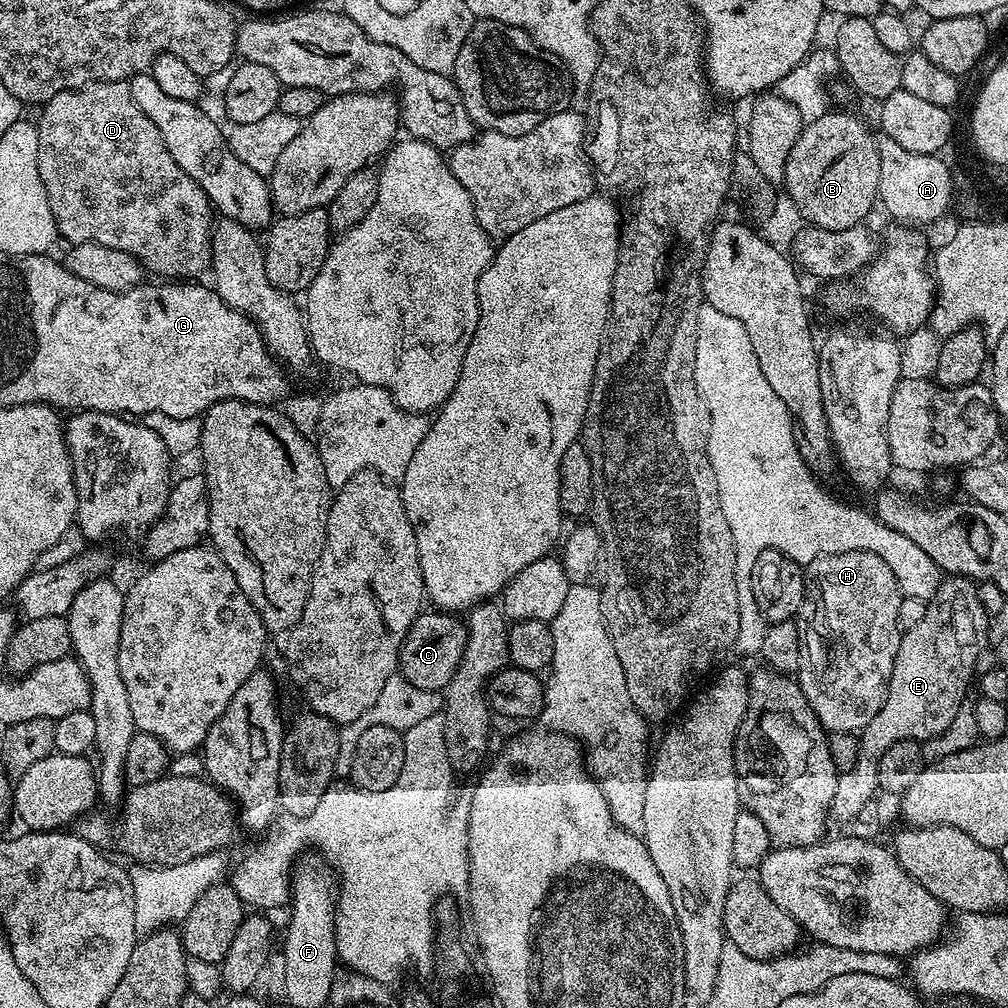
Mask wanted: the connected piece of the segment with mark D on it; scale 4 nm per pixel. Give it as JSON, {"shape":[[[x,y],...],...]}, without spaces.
{"shape":[[[117,78],[114,80],[101,80],[98,84],[88,84],[85,88],[75,88],[62,94],[54,94],[48,103],[43,105],[44,112],[38,119],[36,129],[38,130],[38,174],[42,178],[42,186],[46,190],[46,198],[50,202],[50,214],[54,214],[57,233],[64,236],[72,244],[84,244],[92,240],[95,244],[110,246],[114,250],[122,250],[130,254],[149,273],[157,272],[160,278],[196,278],[199,272],[207,273],[212,262],[212,225],[214,223],[214,209],[212,203],[208,201],[208,196],[170,158],[170,150],[166,150],[166,142],[162,142],[162,134],[158,134],[158,126],[142,114],[138,102],[134,102],[132,85],[127,79]]]}

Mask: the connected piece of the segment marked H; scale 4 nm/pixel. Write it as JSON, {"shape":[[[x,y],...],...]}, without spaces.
{"shape":[[[843,552],[809,559],[803,569],[804,599],[808,621],[802,624],[802,663],[798,683],[812,713],[825,730],[859,733],[882,710],[888,683],[896,665],[898,606],[902,593],[894,572],[880,556],[869,552]]]}

